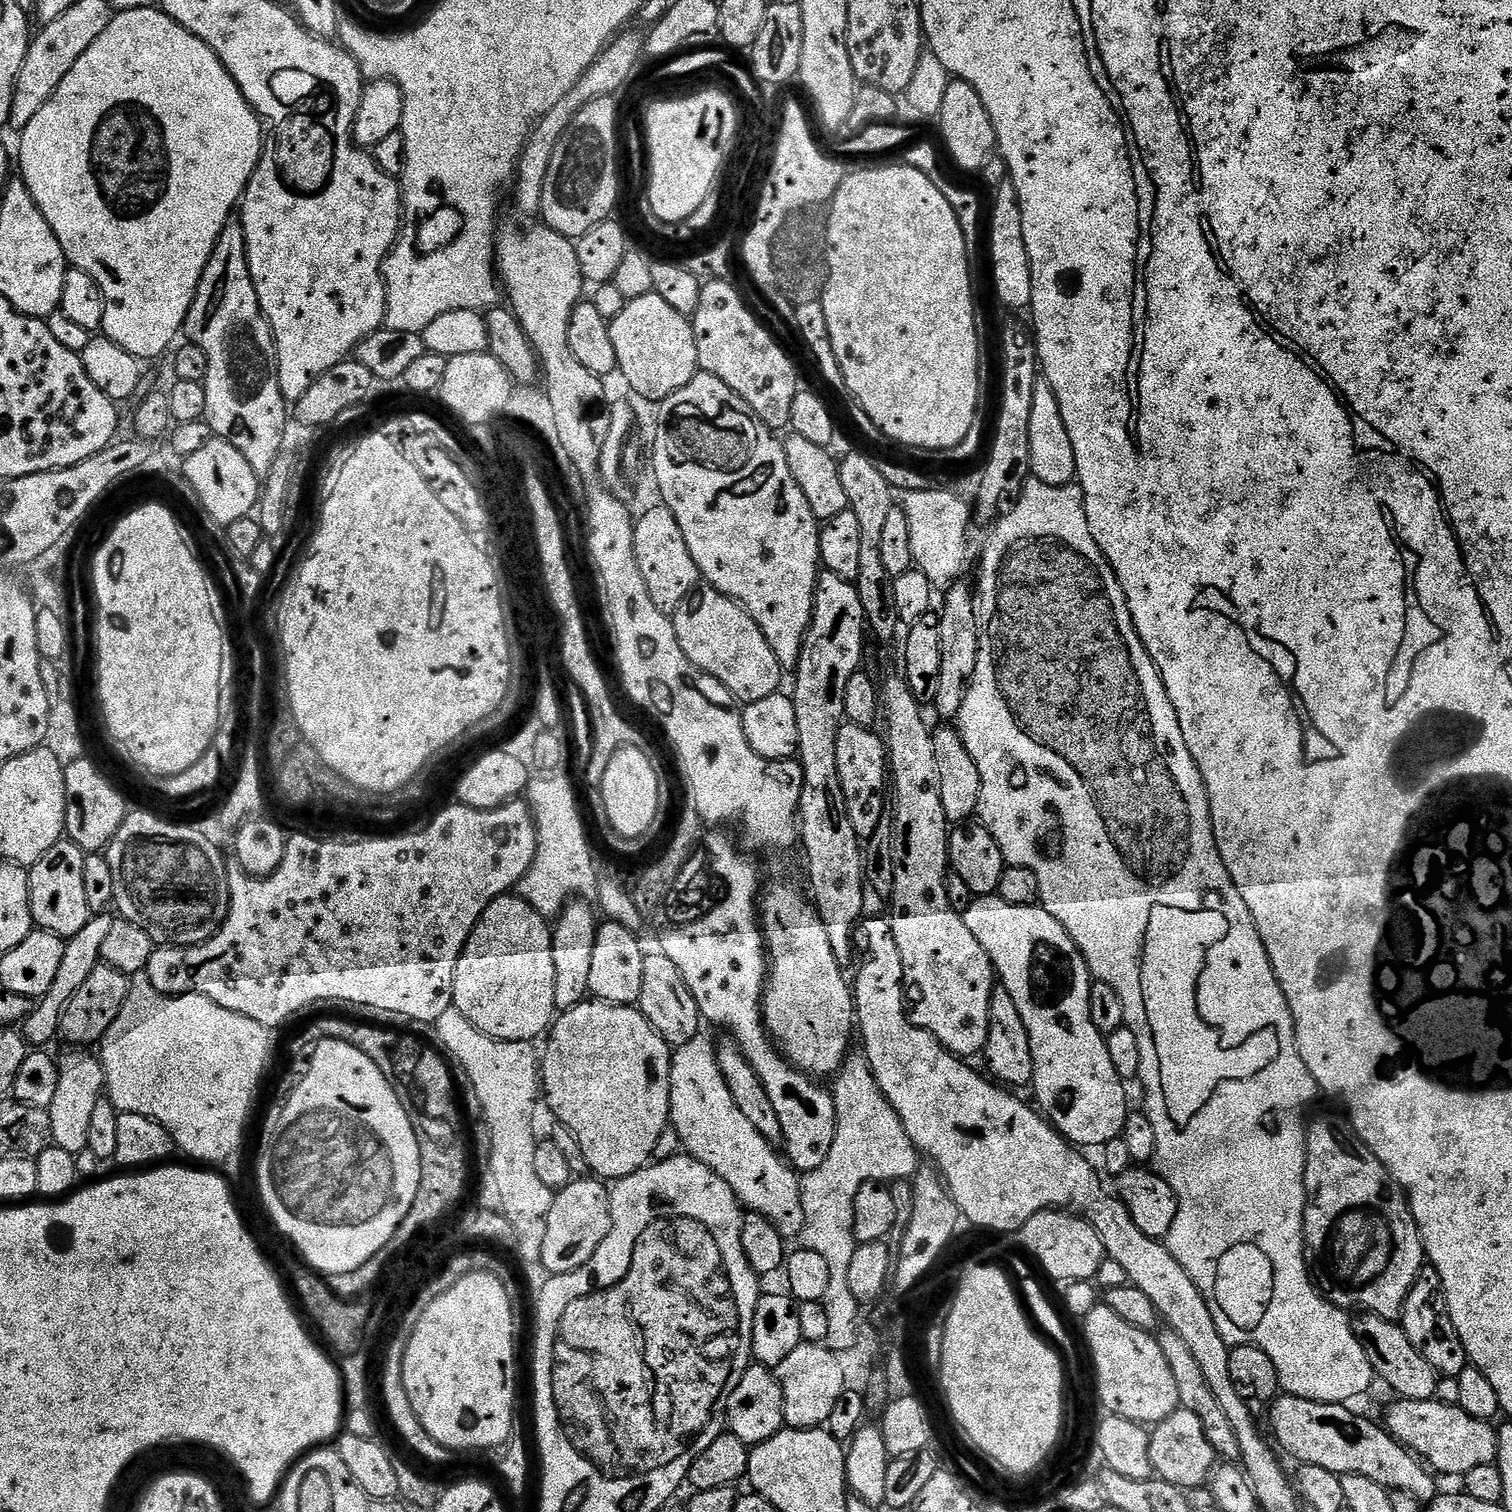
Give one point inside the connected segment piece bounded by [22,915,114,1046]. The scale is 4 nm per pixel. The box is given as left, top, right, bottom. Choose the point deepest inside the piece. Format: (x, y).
(81, 955)

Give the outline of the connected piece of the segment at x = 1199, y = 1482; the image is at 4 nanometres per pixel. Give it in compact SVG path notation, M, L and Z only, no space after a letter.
M1179 1407L1174 1414L1151 1429L1150 1462L1153 1473L1159 1479L1170 1482L1175 1488L1187 1490L1207 1485L1218 1457L1214 1446L1210 1446L1206 1438L1206 1430L1202 1430L1202 1422L1198 1422L1198 1417L1190 1414L1190 1410Z

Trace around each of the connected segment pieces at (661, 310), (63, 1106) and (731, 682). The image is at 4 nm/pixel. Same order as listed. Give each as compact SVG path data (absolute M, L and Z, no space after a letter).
M655 292L646 294L642 298L634 298L633 300L625 303L622 314L618 314L618 318L614 318L610 321L608 329L610 330L610 342L614 342L614 354L616 355L616 366L619 375L624 375L624 380L641 396L644 400L653 400L653 402L659 402L665 400L670 394L674 394L678 390L682 390L682 386L686 386L686 382L690 382L696 377L698 371L698 346L694 346L694 330L692 329L692 321L685 313L674 310L674 306L669 306L663 298L658 298Z
M68 1050L68 1053L65 1054L63 1057L62 1055L59 1057L58 1063L60 1066L60 1077L58 1078L58 1090L54 1094L54 1098L52 1099L52 1103L50 1107L47 1109L46 1112L46 1119L50 1125L50 1140L53 1145L57 1148L61 1148L62 1150L66 1150L67 1152L71 1152L73 1154L77 1154L78 1152L82 1151L84 1148L88 1146L88 1131L90 1130L91 1126L91 1118L95 1116L98 1112L98 1105L96 1103L99 1102L100 1096L102 1100L102 1093L105 1091L104 1086L104 1068L100 1065L99 1059L95 1055L92 1056L90 1053L91 1051L88 1050Z
M698 586L670 616L678 642L694 666L718 678L737 701L753 704L781 691L782 669L774 650L750 614L735 600L711 586Z

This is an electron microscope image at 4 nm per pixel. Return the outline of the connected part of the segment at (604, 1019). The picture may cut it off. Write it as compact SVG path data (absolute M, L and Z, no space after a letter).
M603 1002L575 1004L561 1011L547 1033L547 1040L544 1052L542 1048L543 1099L548 1099L549 1110L576 1139L585 1162L597 1172L593 1173L615 1182L645 1167L657 1155L656 1146L670 1124L668 1079L673 1049L652 1029L639 1007Z

